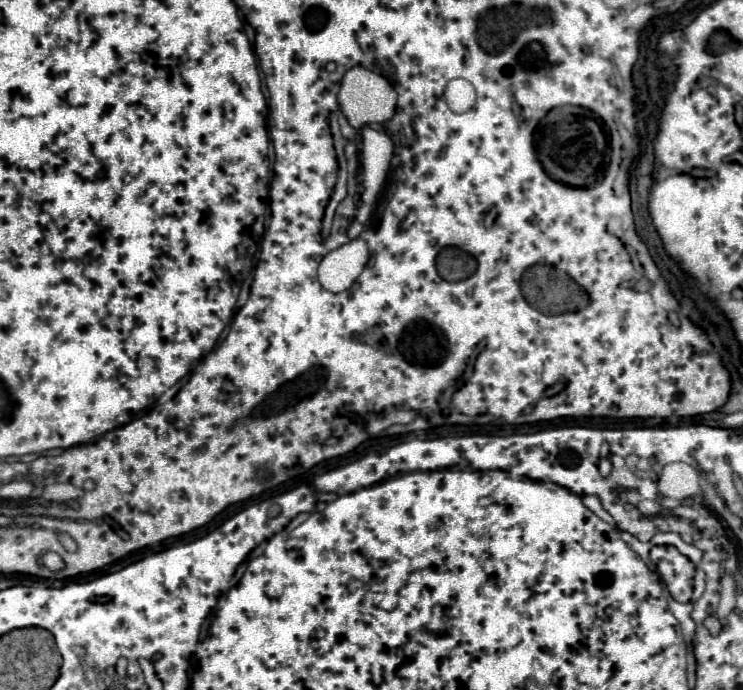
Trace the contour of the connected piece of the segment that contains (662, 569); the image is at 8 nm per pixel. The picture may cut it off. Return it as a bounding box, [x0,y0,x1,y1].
[651,545,695,601]

